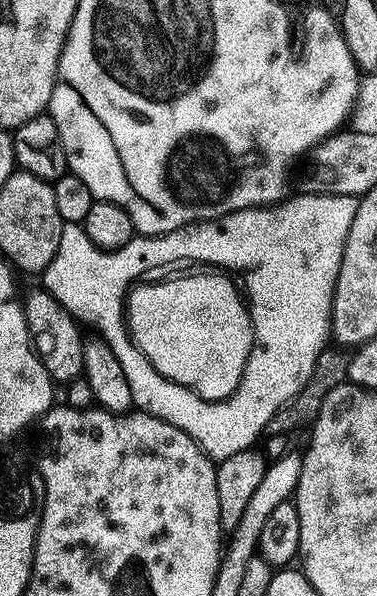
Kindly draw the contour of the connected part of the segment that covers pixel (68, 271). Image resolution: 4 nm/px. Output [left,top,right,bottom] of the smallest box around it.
[41,194,358,459]

